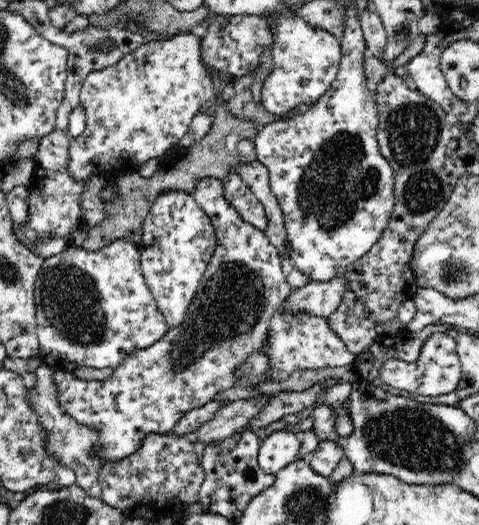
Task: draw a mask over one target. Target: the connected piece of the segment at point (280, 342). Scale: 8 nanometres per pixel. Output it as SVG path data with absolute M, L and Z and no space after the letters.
M282 307L275 310L275 314L271 314L267 324L267 336L261 349L267 357L267 370L263 379L275 382L287 380L292 372L298 370L345 366L356 359L356 355L345 346L342 338L331 330L327 318L306 310L291 312Z

